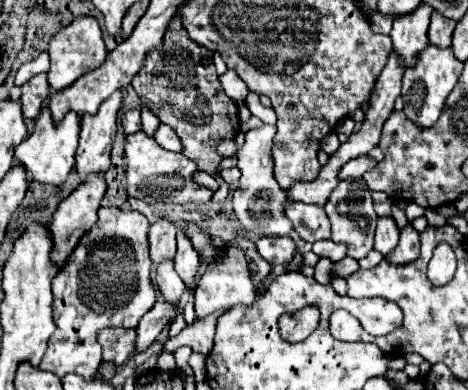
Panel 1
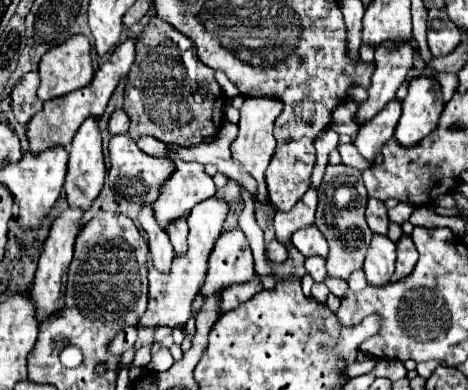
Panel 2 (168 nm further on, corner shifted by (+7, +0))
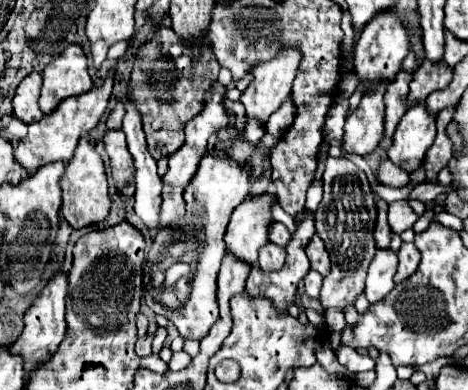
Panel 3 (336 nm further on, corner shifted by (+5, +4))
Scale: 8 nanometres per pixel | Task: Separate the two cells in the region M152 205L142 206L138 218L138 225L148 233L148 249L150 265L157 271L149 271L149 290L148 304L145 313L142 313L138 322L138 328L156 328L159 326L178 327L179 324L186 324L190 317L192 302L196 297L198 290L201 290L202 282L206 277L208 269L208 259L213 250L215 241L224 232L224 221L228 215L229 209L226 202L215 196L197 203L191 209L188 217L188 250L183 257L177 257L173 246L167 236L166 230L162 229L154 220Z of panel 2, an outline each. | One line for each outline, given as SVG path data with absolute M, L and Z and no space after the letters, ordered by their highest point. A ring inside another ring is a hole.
M215 196L197 203L191 209L188 217L186 217L189 230L186 255L174 257L168 276L153 271L153 269L149 271L148 304L145 313L142 313L142 317L139 319L138 328L156 328L159 326L175 328L179 324L186 324L190 317L192 302L198 290L201 290L202 282L205 280L210 253L213 250L216 239L224 232L223 225L228 212L226 202L215 198Z
M152 205L142 206L141 213L138 218L138 225L148 233L148 249L150 265L154 267L158 273L168 276L172 268L172 261L176 257L170 239L166 230L162 229L154 220Z

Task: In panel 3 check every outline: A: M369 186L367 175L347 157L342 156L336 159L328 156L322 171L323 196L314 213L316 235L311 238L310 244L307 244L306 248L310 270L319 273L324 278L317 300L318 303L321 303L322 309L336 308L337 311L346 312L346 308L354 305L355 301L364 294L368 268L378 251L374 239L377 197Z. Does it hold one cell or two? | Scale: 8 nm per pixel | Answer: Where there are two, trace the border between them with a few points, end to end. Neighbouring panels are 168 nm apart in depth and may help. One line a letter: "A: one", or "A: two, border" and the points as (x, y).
A: two, border (317, 234), (324, 244), (330, 261), (329, 272), (323, 277)

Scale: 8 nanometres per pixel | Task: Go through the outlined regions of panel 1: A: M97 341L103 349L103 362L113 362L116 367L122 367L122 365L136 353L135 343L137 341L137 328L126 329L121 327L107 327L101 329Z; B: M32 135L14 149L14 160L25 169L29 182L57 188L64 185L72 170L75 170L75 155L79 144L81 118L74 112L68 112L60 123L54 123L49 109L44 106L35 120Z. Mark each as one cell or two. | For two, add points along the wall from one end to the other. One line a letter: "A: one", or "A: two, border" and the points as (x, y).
A: one
B: one

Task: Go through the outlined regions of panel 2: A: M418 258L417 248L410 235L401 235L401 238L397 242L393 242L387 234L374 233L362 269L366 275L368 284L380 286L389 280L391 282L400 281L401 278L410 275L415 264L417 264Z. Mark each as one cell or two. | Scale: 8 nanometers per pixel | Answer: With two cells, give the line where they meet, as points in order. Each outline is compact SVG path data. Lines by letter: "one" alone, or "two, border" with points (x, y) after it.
A: two, border (396, 242), (394, 269), (390, 280)

